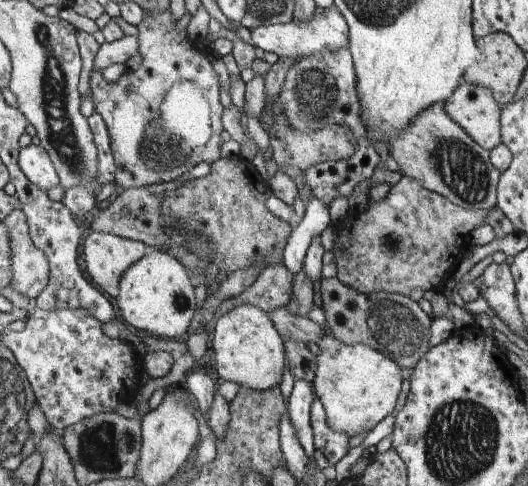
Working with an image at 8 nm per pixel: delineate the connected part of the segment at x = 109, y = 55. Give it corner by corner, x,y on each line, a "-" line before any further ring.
123,36
121,39
100,45
94,59
94,69
104,70
111,65
125,64
128,59
140,51
140,41
135,36

